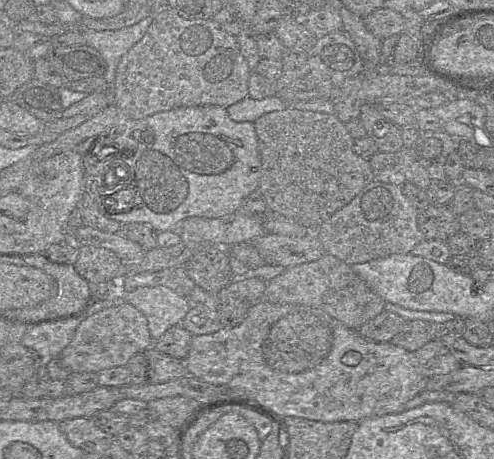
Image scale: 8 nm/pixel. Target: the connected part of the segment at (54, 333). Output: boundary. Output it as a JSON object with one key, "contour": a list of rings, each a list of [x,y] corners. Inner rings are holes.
{"contour":[[[102,300],[81,311],[76,316],[28,327],[20,343],[35,351],[39,355],[42,365],[46,365],[53,358],[59,357],[70,344],[78,325],[84,319],[111,307],[118,301],[124,300]]]}

